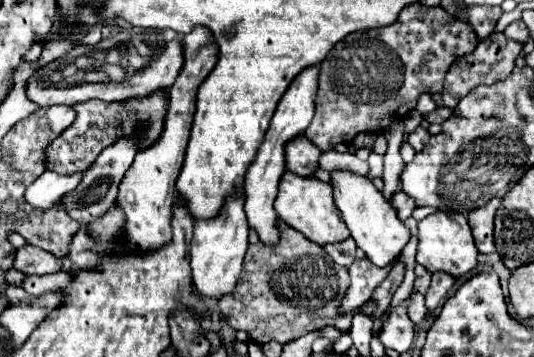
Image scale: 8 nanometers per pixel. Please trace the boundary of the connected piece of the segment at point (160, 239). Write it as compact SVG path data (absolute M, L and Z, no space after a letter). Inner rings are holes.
M193 29L189 35L183 39L183 69L177 75L175 83L169 87L169 113L165 119L165 131L161 133L159 141L137 153L133 165L125 173L125 177L119 183L119 195L117 195L117 205L125 213L125 223L123 223L123 241L125 249L135 251L135 253L147 253L161 249L171 241L171 219L173 219L173 185L179 177L189 133L191 133L191 123L193 123L193 113L195 113L195 95L199 85L205 81L205 77L211 73L211 69L217 63L217 43L213 41L213 35L207 29Z

